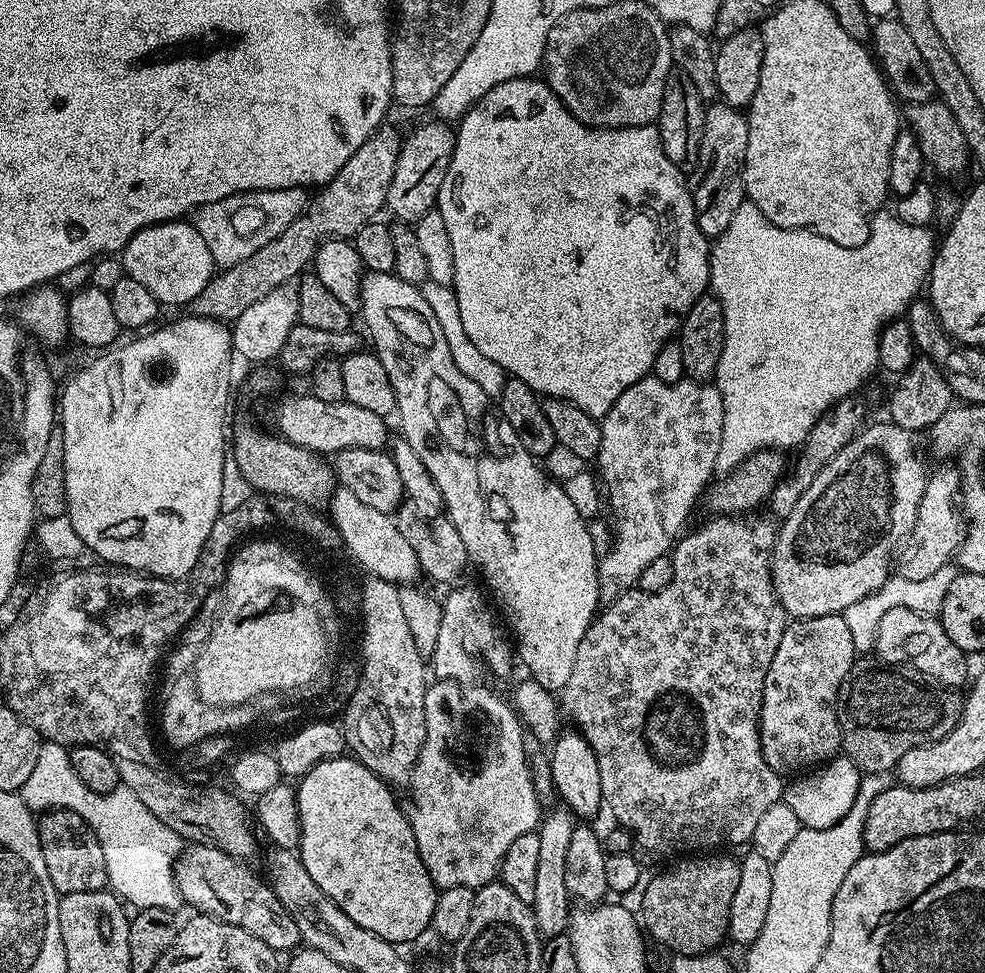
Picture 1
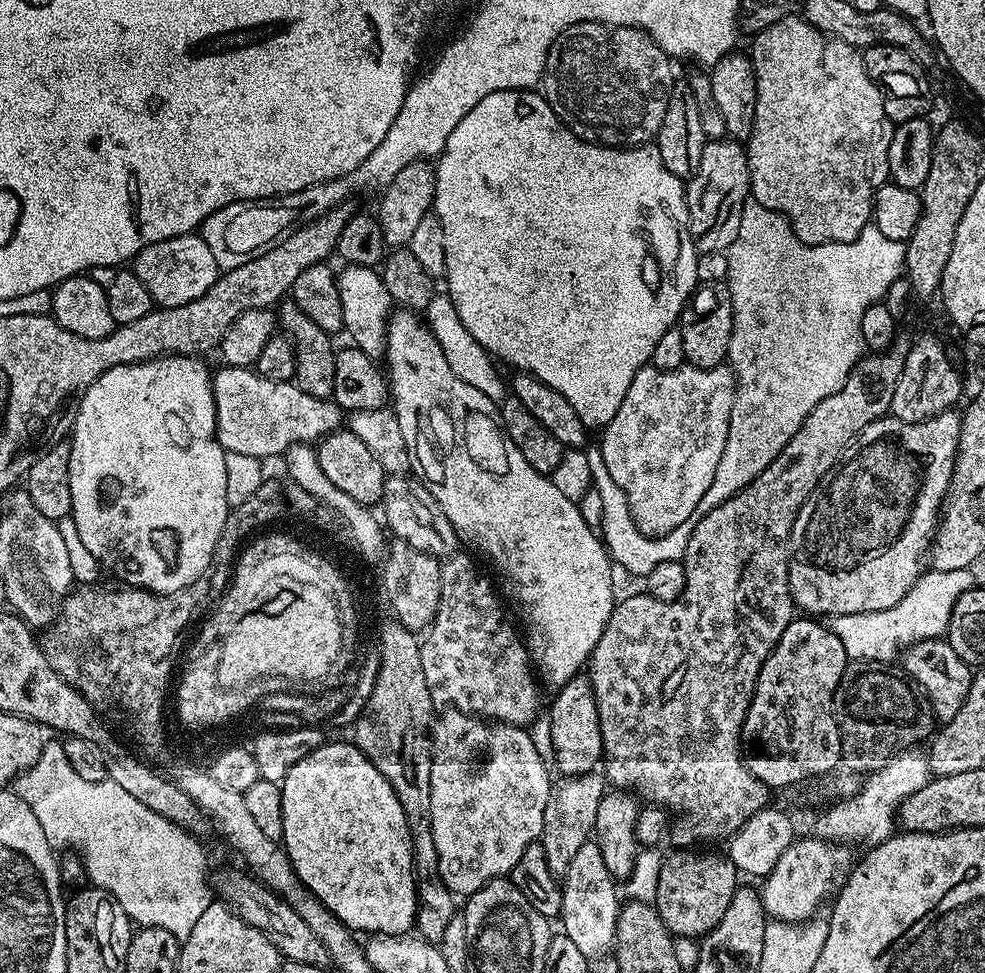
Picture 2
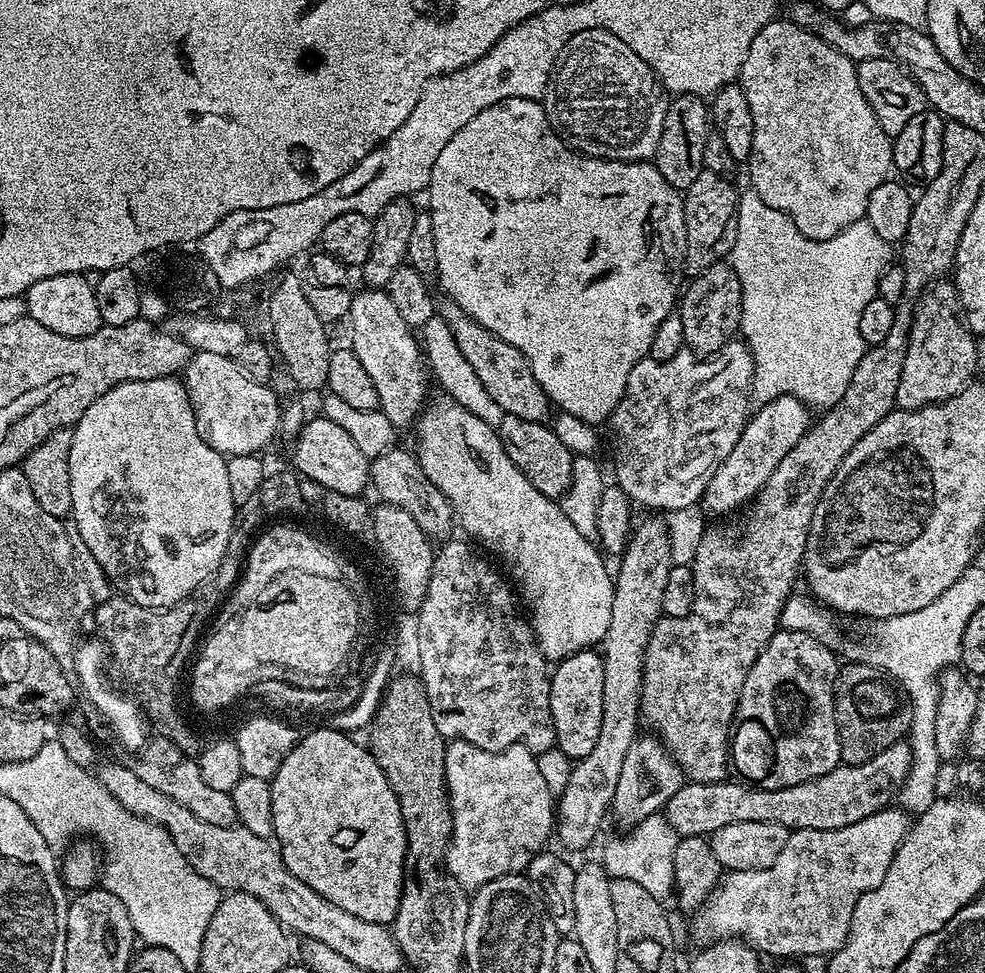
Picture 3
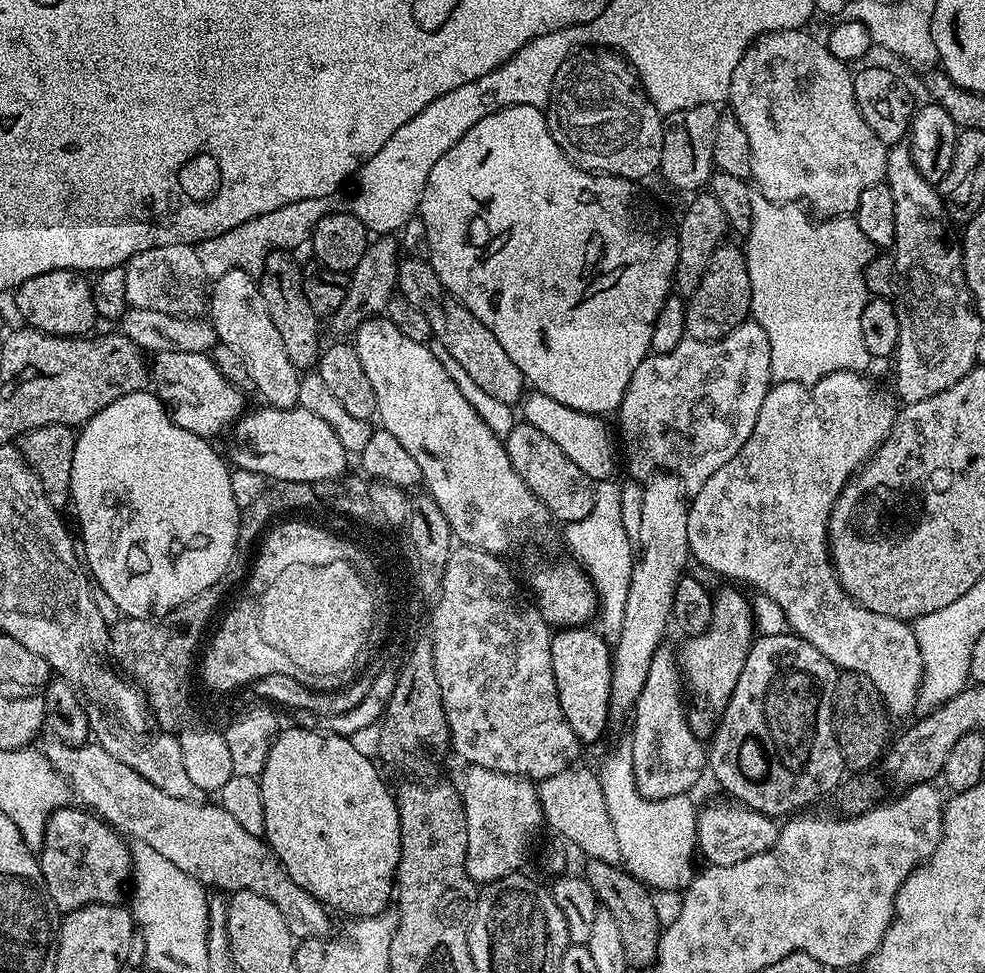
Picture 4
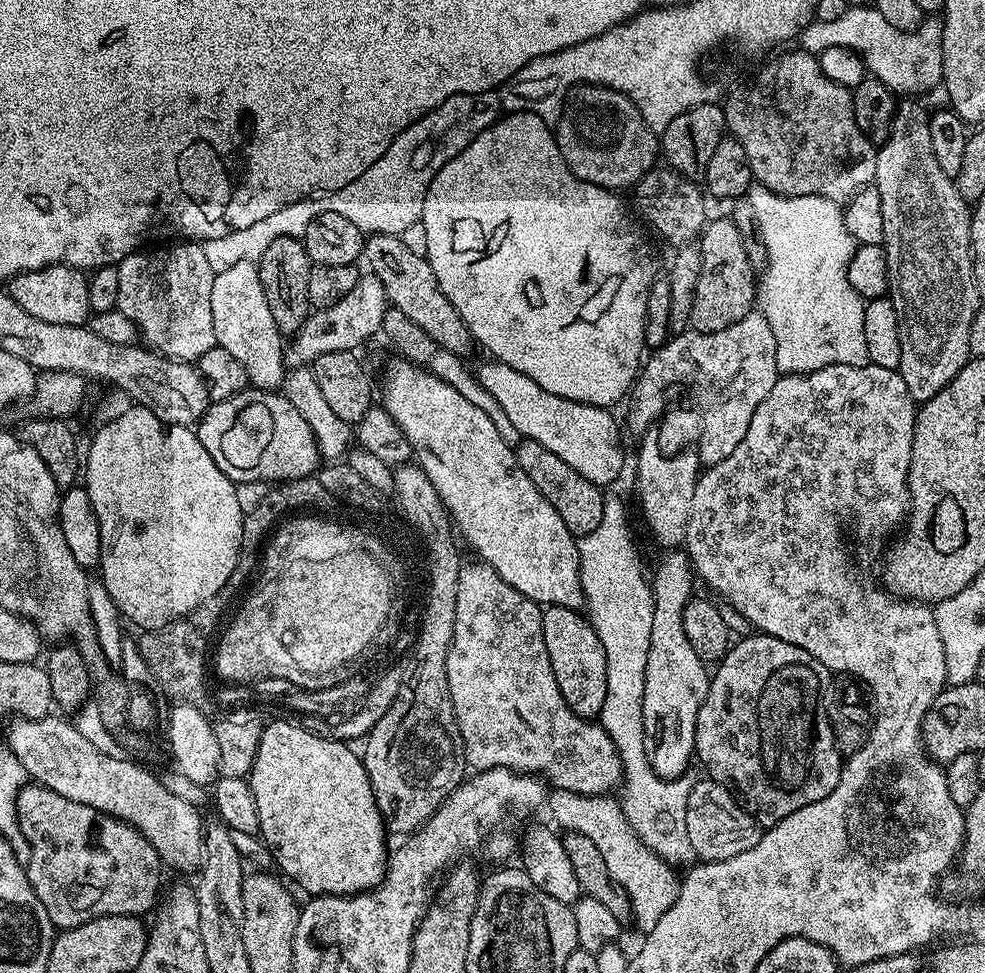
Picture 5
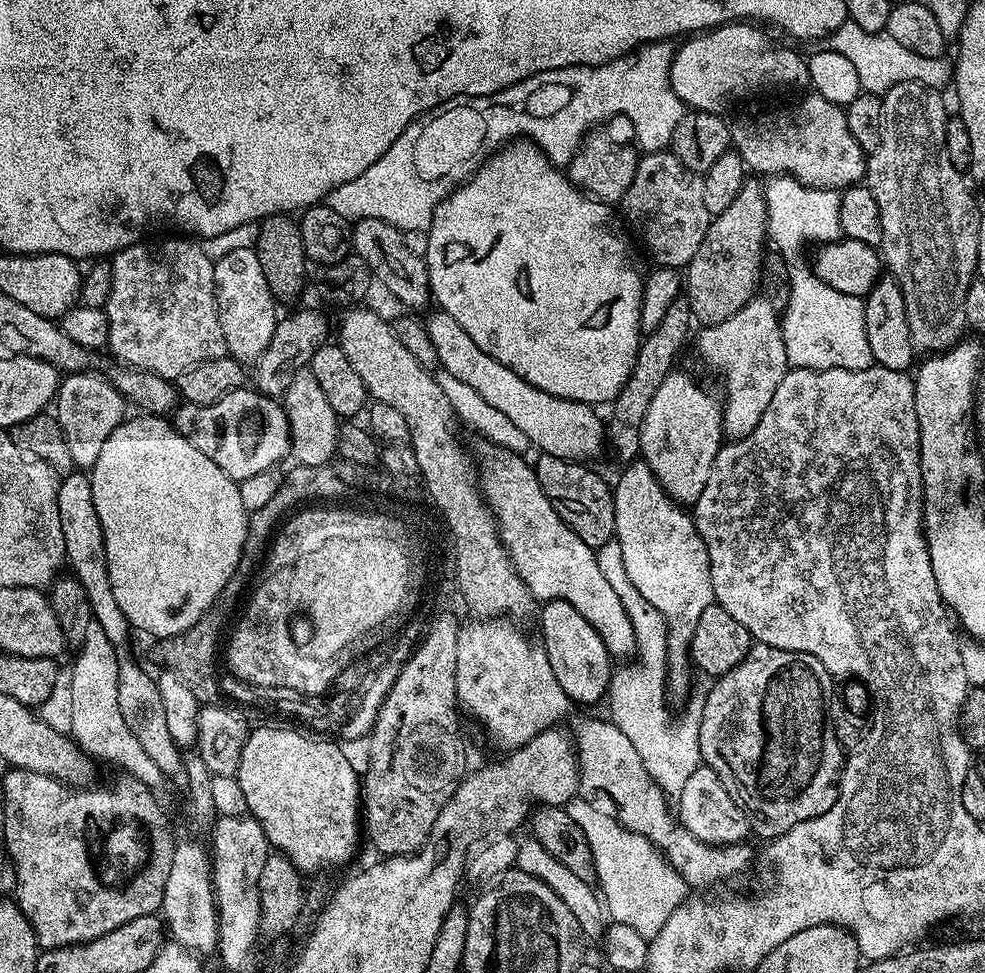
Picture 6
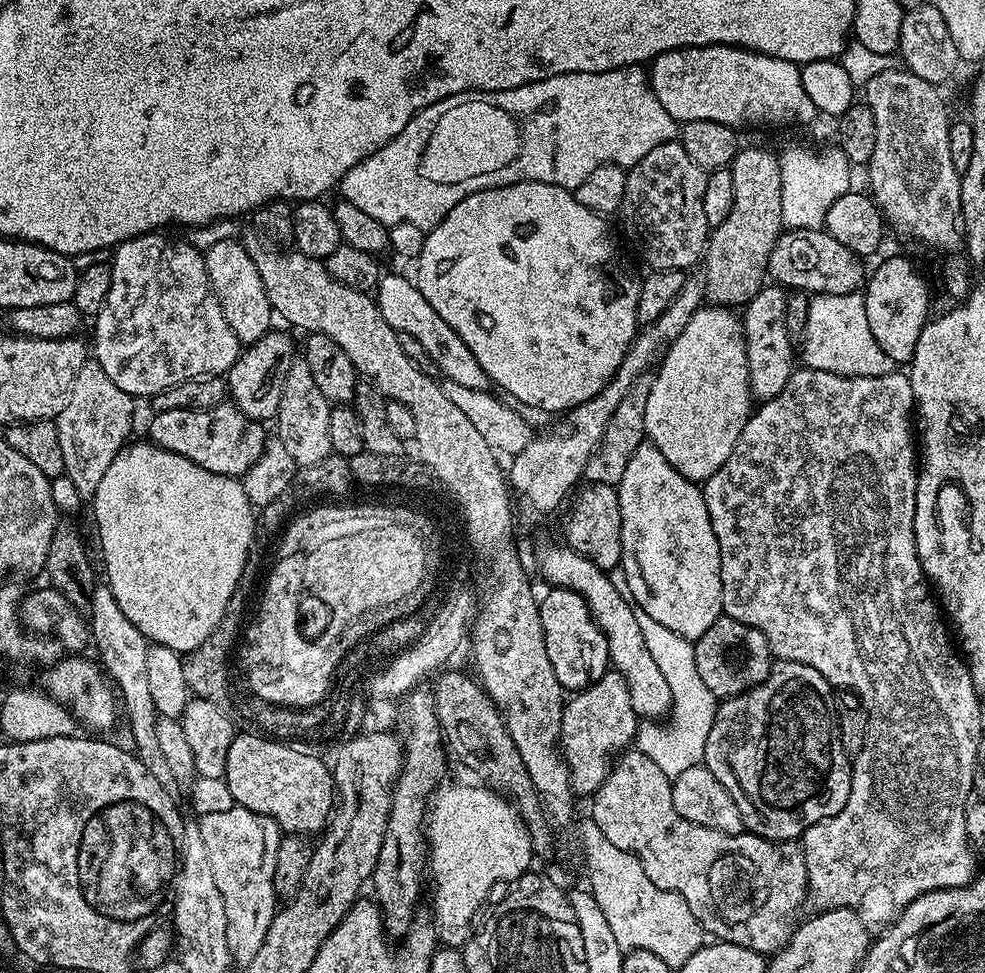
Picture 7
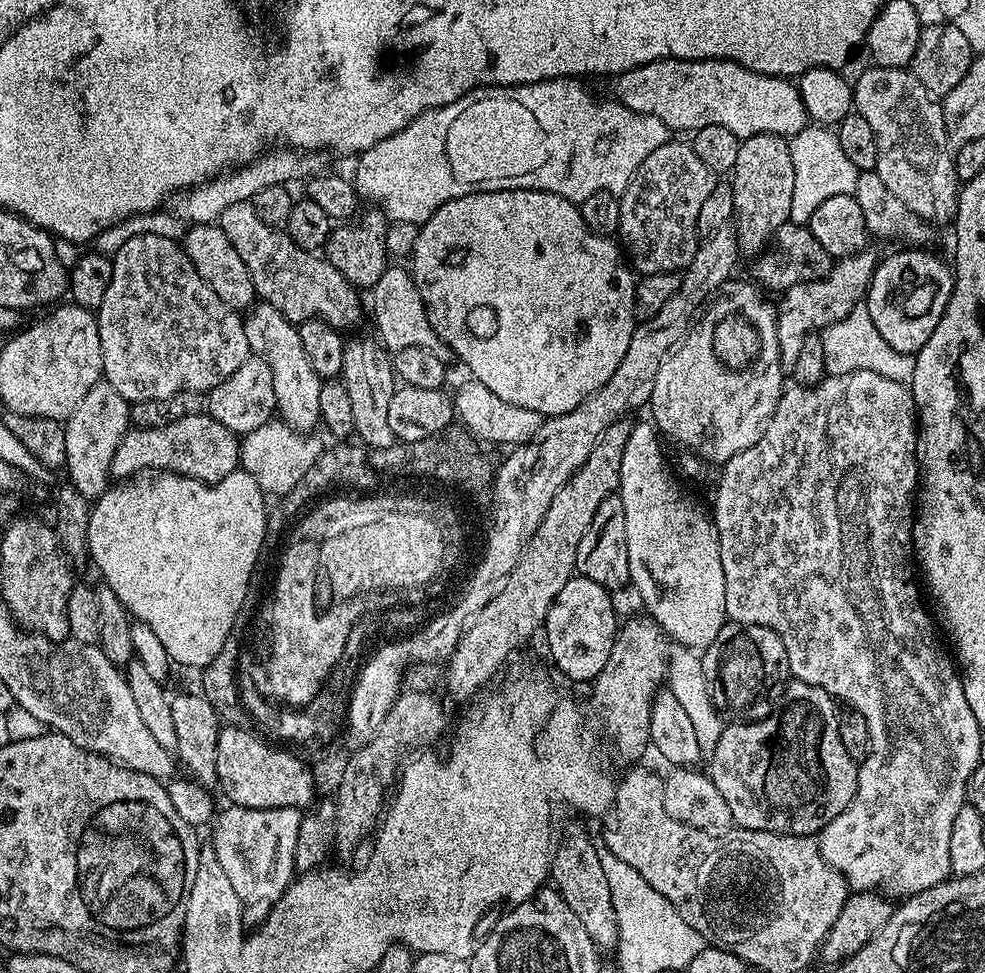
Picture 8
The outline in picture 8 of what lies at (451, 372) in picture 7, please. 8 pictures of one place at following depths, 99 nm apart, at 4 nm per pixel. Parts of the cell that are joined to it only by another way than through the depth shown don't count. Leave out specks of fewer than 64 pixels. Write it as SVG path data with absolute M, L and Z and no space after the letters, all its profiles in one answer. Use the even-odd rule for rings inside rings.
M389 266L382 274L382 278L378 278L376 285L370 289L370 296L372 296L372 316L376 319L375 335L389 353L395 354L403 347L422 347L427 350L441 347L434 326L430 326L422 294L412 281L412 273L407 267Z

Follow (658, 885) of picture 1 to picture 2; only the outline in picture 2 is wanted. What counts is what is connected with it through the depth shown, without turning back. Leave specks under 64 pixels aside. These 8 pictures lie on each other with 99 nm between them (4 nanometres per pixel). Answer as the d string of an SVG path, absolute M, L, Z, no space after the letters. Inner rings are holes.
M672 850L669 856L663 857L660 866L658 894L654 901L654 907L673 937L703 938L707 936L710 930L714 930L714 926L718 926L718 922L722 922L722 914L726 914L738 887L736 867L727 855L720 853L719 856L716 852L696 851L700 850Z

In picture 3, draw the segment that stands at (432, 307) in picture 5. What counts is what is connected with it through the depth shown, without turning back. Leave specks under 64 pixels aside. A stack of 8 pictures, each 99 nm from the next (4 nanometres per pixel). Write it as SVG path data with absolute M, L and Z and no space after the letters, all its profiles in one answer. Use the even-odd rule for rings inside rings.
M445 299L439 305L438 314L450 326L450 334L454 334L454 342L458 342L458 350L478 374L482 386L486 386L486 394L498 402L501 413L514 418L526 418L526 422L548 424L554 416L552 399L542 390L542 382L534 378L534 370L530 370L530 362L522 354L522 350L514 350L510 342L502 342L498 334L486 330L474 318L467 316L455 302Z

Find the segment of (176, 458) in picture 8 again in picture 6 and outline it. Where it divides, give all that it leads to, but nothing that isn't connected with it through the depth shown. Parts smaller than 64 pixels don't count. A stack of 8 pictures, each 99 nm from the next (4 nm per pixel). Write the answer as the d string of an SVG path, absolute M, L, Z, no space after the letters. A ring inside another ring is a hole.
M248 386L226 394L210 406L181 403L175 409L175 416L174 427L182 434L182 438L202 450L202 454L206 454L214 466L221 468L230 479L237 482L254 478L254 474L273 471L277 467L276 463L289 455L292 447L283 403Z

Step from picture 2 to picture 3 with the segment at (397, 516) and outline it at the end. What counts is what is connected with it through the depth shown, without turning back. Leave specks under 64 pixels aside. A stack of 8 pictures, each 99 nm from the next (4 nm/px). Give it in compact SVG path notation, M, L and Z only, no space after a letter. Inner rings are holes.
M393 446L388 452L375 457L370 464L370 488L380 495L379 499L383 503L406 510L406 514L410 514L410 518L414 518L414 522L418 522L418 526L422 526L424 533L433 541L440 542L453 535L452 504L442 494L442 490L438 490L438 486L426 478L419 460L411 451L403 452L400 446Z

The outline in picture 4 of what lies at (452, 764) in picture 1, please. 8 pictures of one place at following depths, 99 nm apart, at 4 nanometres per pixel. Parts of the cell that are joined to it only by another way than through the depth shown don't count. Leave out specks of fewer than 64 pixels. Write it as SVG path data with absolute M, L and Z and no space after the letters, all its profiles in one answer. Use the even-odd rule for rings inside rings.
M469 767L462 784L462 799L466 814L466 870L471 880L477 885L491 884L493 880L500 880L504 876L519 873L520 868L528 860L528 851L536 840L540 828L545 827L544 807L540 804L540 790L533 781L526 776L511 776L505 772L495 772L485 768Z

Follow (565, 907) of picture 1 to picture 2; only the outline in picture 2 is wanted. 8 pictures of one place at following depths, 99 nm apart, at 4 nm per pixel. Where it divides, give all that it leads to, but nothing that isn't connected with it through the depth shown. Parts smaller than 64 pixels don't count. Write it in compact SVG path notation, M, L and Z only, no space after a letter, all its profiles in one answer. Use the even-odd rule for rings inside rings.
M599 771L581 776L560 776L553 779L550 798L546 798L546 818L542 818L542 834L539 843L546 850L546 866L558 878L567 874L567 867L582 844L593 835L598 818L598 802L602 802L606 780Z

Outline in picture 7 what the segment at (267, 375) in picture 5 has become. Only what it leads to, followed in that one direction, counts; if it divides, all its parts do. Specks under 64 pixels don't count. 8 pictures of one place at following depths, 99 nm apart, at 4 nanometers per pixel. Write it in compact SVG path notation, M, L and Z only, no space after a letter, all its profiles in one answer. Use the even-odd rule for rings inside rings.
M233 238L214 242L214 246L210 246L204 253L204 265L212 293L222 306L222 314L226 314L226 322L230 322L230 330L234 330L241 345L258 342L258 338L262 338L273 327L274 313L270 298L266 298L266 286L262 286L258 266L254 266L254 258L250 258L239 239Z

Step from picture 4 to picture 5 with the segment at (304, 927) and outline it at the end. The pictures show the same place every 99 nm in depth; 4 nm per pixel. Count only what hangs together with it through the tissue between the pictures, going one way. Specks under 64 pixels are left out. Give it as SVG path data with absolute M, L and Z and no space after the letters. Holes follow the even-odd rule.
M49 714L37 720L16 718L11 723L6 747L14 754L14 758L18 758L18 762L22 762L22 766L35 783L54 790L54 794L62 794L62 798L70 798L70 802L82 802L82 806L94 806L94 810L125 820L148 839L150 846L154 846L154 850L167 867L169 864L180 872L190 871L189 873L199 869L200 856L204 853L204 820L202 815L200 816L201 809L170 794L157 773L147 772L142 765L135 764L128 758L104 754L93 743L82 738L71 719Z

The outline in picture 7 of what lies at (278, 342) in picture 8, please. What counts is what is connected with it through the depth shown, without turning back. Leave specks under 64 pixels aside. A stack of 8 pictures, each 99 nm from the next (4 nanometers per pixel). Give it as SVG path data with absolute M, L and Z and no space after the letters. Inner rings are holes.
M303 358L293 359L290 370L284 379L284 385L280 391L278 410L274 417L276 424L275 435L286 446L290 458L300 468L309 468L315 464L321 464L327 456L333 455L330 446L330 414L333 405L326 398L322 398L322 390L310 375L310 366L306 366Z

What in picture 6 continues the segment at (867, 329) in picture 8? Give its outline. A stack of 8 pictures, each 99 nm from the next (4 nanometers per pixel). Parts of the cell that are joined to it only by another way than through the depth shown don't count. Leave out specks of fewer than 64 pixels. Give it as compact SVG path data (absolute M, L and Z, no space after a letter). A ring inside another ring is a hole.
M793 263L788 270L792 289L788 305L782 310L780 329L786 342L786 358L792 368L814 370L866 370L873 367L870 341L866 338L864 301L842 294L816 277L807 263Z

